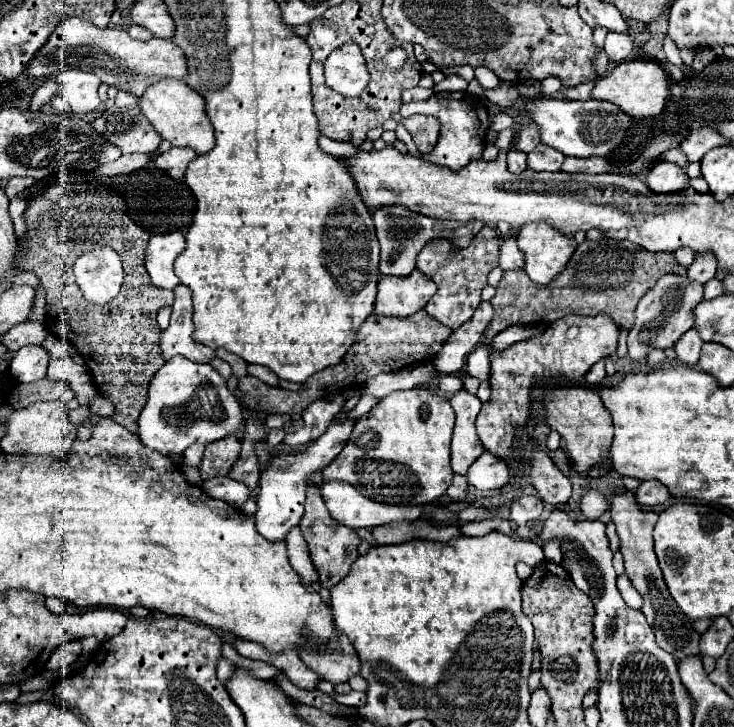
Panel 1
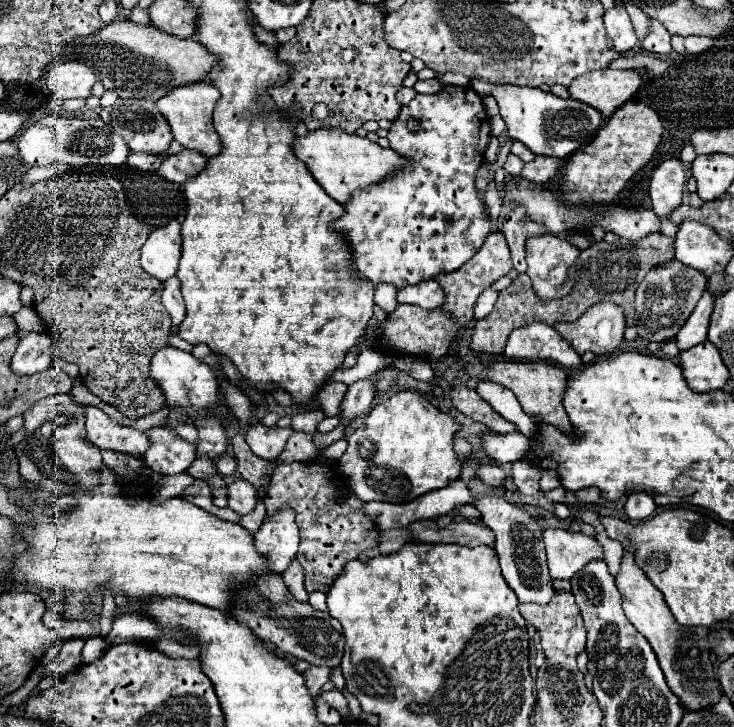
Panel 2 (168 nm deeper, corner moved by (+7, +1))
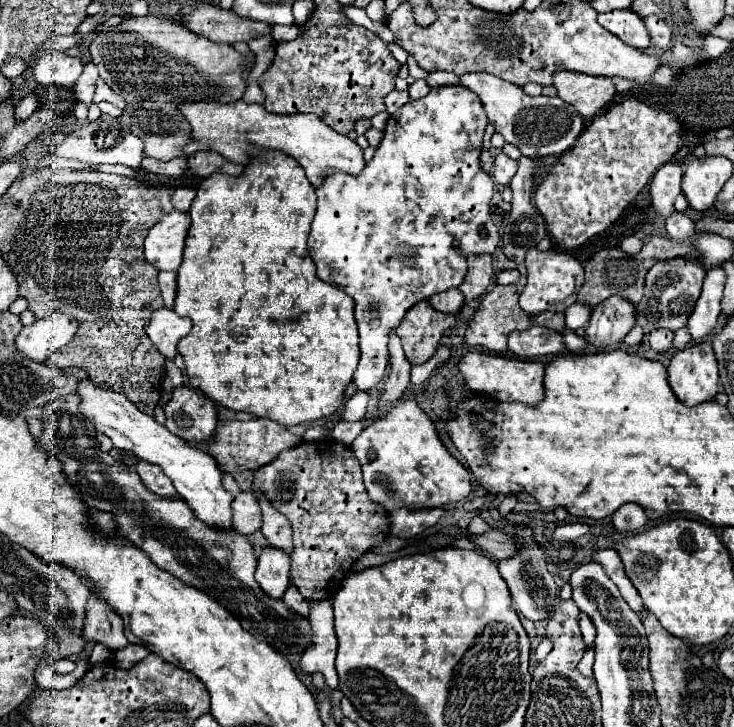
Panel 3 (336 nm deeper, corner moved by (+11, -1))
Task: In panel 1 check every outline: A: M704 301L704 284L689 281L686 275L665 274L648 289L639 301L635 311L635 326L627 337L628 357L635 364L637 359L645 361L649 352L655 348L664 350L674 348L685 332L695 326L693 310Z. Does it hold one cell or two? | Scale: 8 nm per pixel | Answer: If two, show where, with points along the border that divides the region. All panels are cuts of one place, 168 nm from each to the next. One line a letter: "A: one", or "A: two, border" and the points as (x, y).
A: one

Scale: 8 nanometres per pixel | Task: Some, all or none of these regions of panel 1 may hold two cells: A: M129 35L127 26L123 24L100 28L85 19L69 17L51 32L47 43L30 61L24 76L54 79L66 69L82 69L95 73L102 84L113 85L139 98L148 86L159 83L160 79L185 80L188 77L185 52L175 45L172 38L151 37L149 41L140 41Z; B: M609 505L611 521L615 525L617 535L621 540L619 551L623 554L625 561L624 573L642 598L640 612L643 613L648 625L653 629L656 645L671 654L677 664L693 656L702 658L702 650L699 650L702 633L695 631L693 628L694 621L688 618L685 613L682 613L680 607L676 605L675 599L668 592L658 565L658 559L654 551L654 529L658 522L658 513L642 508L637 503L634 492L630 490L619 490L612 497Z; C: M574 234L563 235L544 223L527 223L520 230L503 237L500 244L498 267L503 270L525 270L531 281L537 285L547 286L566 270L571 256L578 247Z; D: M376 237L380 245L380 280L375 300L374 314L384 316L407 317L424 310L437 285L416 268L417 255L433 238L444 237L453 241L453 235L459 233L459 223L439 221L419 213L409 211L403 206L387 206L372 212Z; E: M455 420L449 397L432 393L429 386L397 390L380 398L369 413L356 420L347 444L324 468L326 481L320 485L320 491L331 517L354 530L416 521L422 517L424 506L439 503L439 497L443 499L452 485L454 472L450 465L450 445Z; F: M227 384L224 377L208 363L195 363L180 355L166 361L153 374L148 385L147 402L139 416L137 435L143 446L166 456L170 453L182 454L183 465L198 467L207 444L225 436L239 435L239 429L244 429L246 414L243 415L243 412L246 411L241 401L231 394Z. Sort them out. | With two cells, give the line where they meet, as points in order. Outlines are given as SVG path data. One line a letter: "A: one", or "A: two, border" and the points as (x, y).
A: one
B: one
C: two, border (516, 232), (515, 238), (518, 249), (524, 255), (524, 269)
D: two, border (416, 268), (408, 276), (380, 276)
E: two, border (326, 480), (331, 477), (346, 480), (360, 493), (378, 502), (423, 506)
F: two, border (204, 446), (197, 441), (181, 453)

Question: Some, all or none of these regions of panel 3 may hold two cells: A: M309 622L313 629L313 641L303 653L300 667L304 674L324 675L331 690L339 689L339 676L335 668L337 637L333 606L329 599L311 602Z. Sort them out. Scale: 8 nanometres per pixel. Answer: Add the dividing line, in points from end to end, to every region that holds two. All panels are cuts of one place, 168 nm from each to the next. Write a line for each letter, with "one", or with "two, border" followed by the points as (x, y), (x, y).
A: one

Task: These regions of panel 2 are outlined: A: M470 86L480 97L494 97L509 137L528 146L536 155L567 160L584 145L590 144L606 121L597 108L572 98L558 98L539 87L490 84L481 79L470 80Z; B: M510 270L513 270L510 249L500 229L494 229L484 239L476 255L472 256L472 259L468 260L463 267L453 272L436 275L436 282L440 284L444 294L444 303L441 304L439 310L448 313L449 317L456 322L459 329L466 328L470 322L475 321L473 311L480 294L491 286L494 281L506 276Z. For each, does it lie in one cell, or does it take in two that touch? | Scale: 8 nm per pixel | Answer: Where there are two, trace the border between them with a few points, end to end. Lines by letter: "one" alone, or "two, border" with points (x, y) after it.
A: one
B: one

